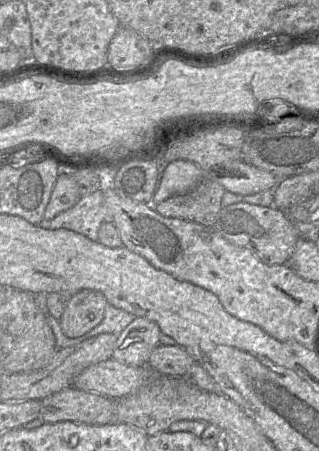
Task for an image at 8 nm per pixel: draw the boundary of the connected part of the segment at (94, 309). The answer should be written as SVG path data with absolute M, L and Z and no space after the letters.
M84 289L74 293L58 319L62 333L74 338L90 331L103 320L107 305L99 291Z

